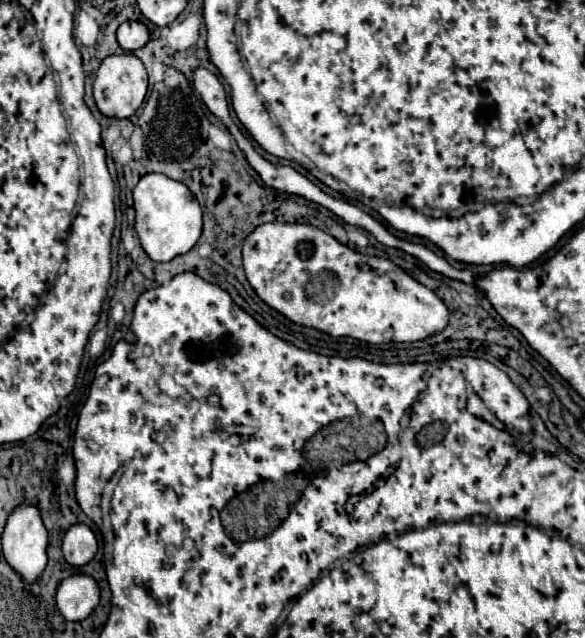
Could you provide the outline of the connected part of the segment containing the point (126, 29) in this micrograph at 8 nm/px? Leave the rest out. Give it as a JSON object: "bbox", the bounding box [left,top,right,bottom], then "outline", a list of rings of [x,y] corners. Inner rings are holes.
{"bbox":[117,21,149,51],"outline":[[[125,21],[117,29],[117,41],[125,51],[137,51],[149,41],[149,31],[139,21]]]}

